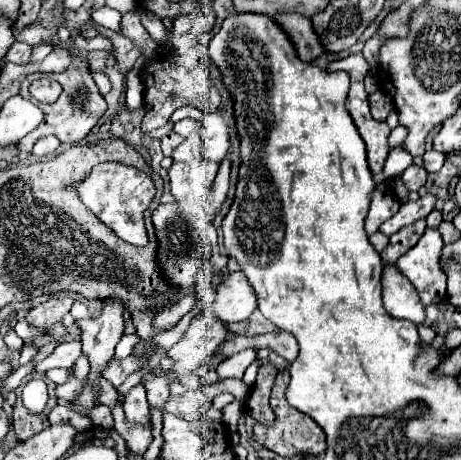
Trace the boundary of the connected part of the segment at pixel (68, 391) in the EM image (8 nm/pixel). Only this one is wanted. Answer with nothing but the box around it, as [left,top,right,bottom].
[55,370,81,400]

